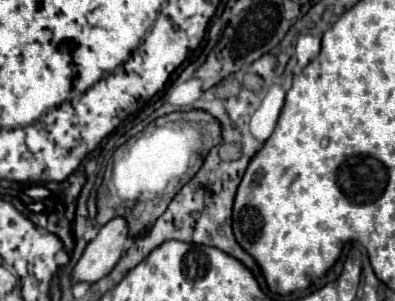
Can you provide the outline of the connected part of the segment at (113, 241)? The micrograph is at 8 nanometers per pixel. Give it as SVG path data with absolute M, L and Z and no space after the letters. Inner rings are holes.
M116 217L108 221L104 227L100 227L98 237L88 243L84 255L76 263L72 271L74 283L96 283L104 279L116 265L116 261L122 257L124 243L128 241L128 227L122 217Z

